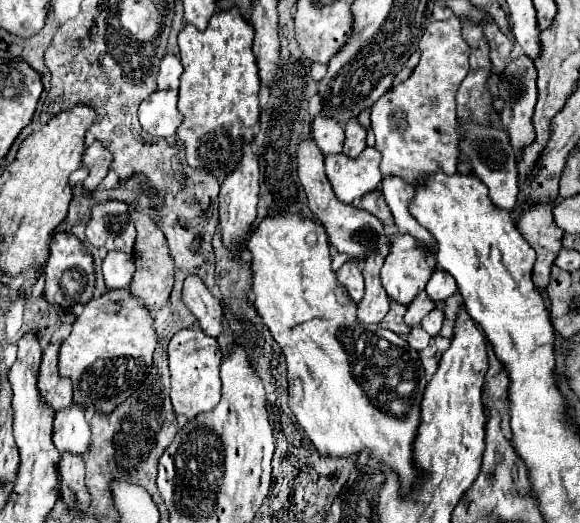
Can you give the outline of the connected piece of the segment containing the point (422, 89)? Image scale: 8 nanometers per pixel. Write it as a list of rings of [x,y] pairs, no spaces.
[[[450,18],[432,22],[420,42],[420,62],[412,76],[390,88],[372,106],[372,130],[376,134],[376,150],[382,152],[380,172],[384,178],[390,174],[402,178],[418,188],[430,172],[442,170],[456,174],[458,160],[458,120],[456,120],[456,90],[468,74],[470,48],[460,36],[460,20]]]

